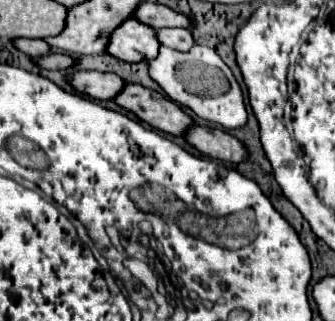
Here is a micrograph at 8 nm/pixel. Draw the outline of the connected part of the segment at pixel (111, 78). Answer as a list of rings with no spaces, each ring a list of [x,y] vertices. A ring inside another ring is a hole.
[[[85,70],[73,72],[73,76],[69,76],[69,84],[79,94],[87,94],[95,100],[111,100],[125,86],[125,82],[117,74]]]

